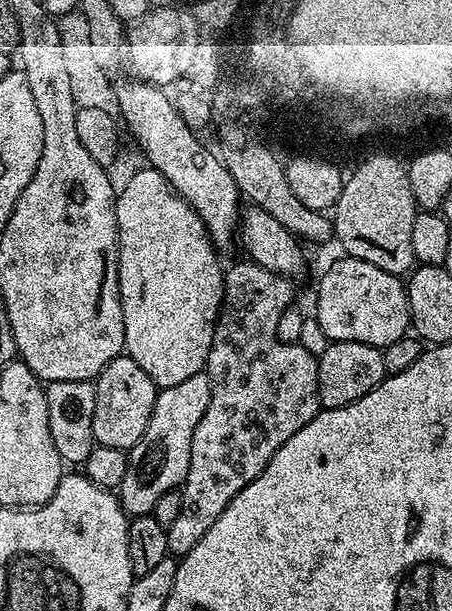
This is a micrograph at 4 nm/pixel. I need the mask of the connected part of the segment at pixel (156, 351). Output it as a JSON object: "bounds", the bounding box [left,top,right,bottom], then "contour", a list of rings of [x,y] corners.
{"bounds":[116,168,225,390],"contour":[[[144,168],[116,194],[117,282],[123,307],[124,352],[147,371],[158,390],[163,390],[204,370],[213,327],[225,300],[225,269],[203,219],[169,186],[158,169]]]}

